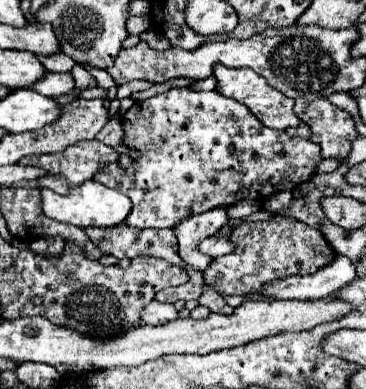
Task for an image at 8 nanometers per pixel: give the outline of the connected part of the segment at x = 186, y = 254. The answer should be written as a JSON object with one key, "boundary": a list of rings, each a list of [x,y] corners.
{"boundary":[[[215,207],[215,209],[207,211],[207,213],[191,215],[187,219],[181,219],[173,227],[177,243],[179,243],[179,255],[181,255],[181,259],[187,265],[193,265],[199,271],[205,271],[205,267],[209,267],[209,263],[211,263],[211,257],[203,255],[197,249],[197,245],[203,239],[215,235],[225,223],[227,223],[227,213],[225,213],[223,207],[221,209]]]}

